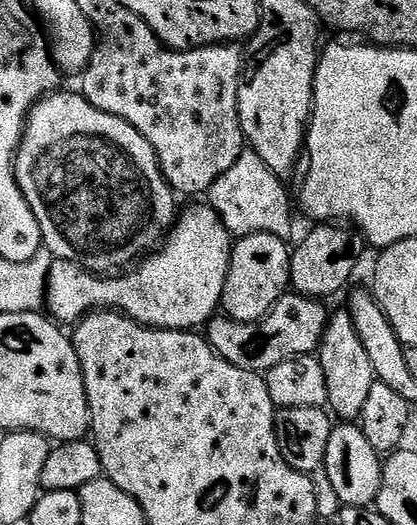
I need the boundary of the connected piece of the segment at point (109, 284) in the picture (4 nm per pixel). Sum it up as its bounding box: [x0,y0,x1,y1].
[44,205,235,331]

